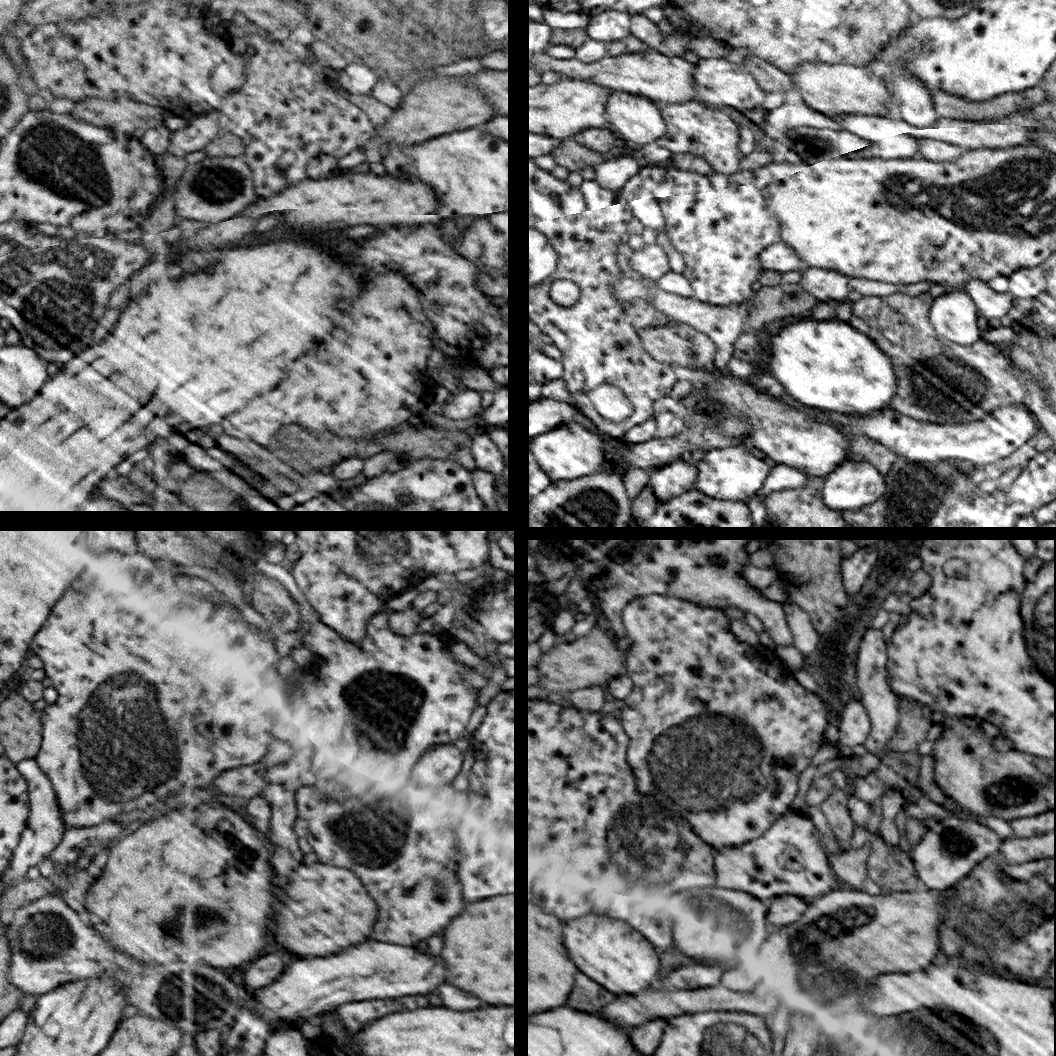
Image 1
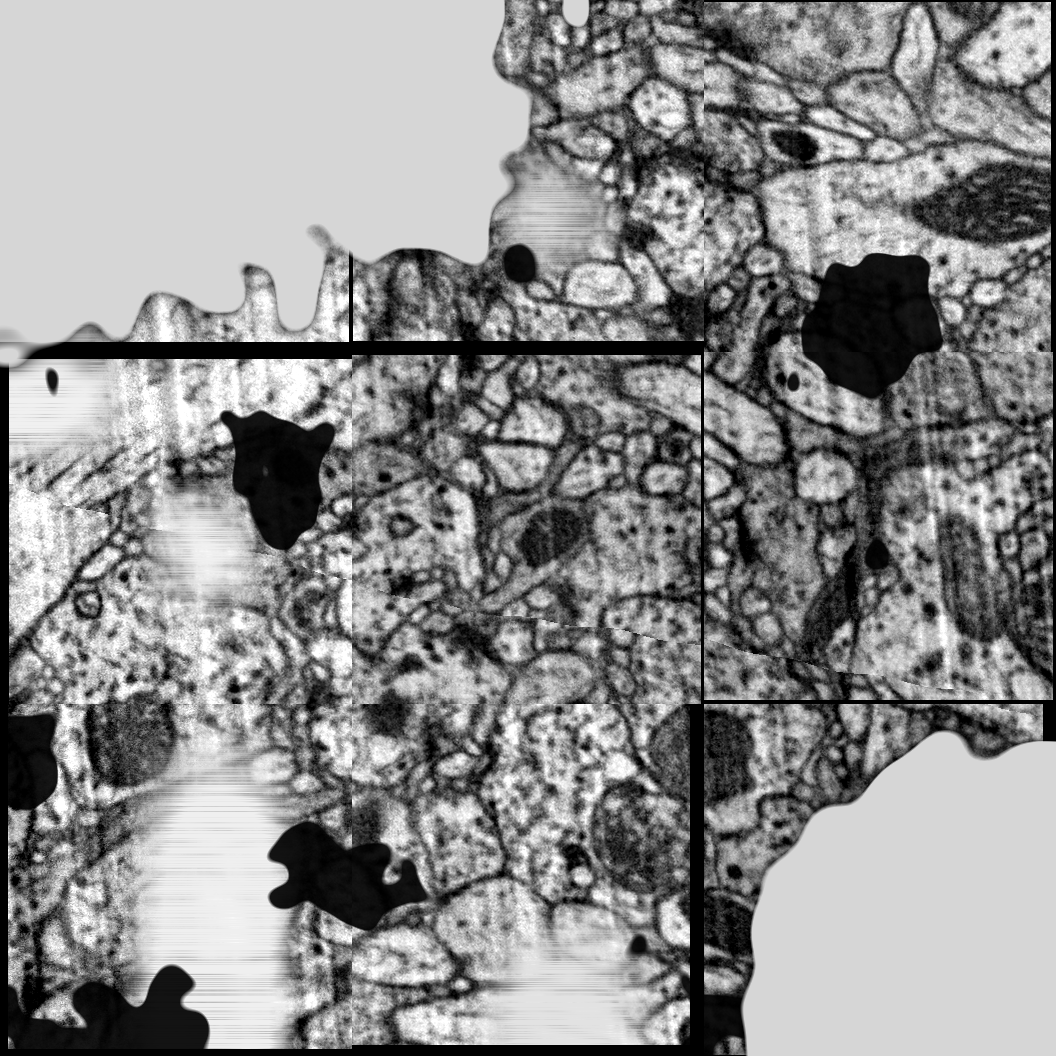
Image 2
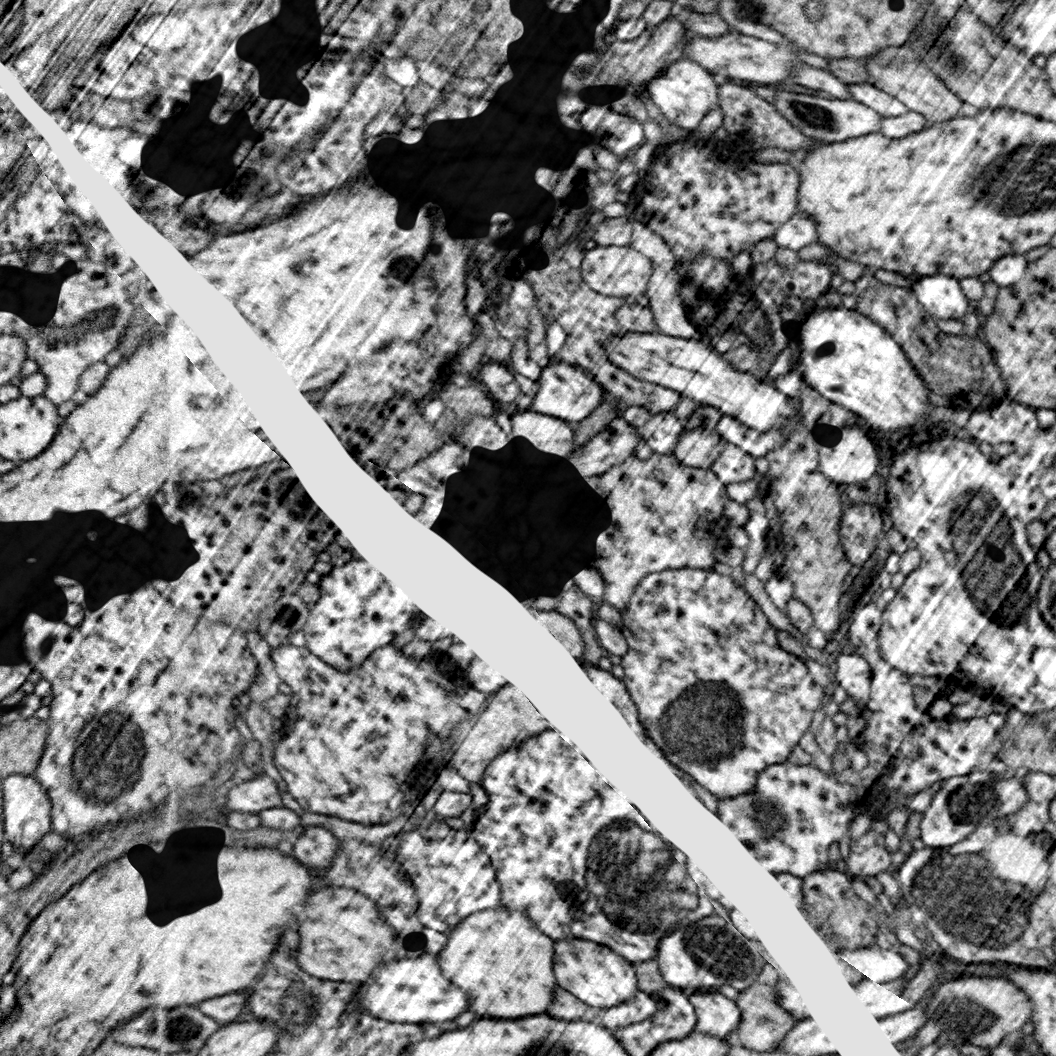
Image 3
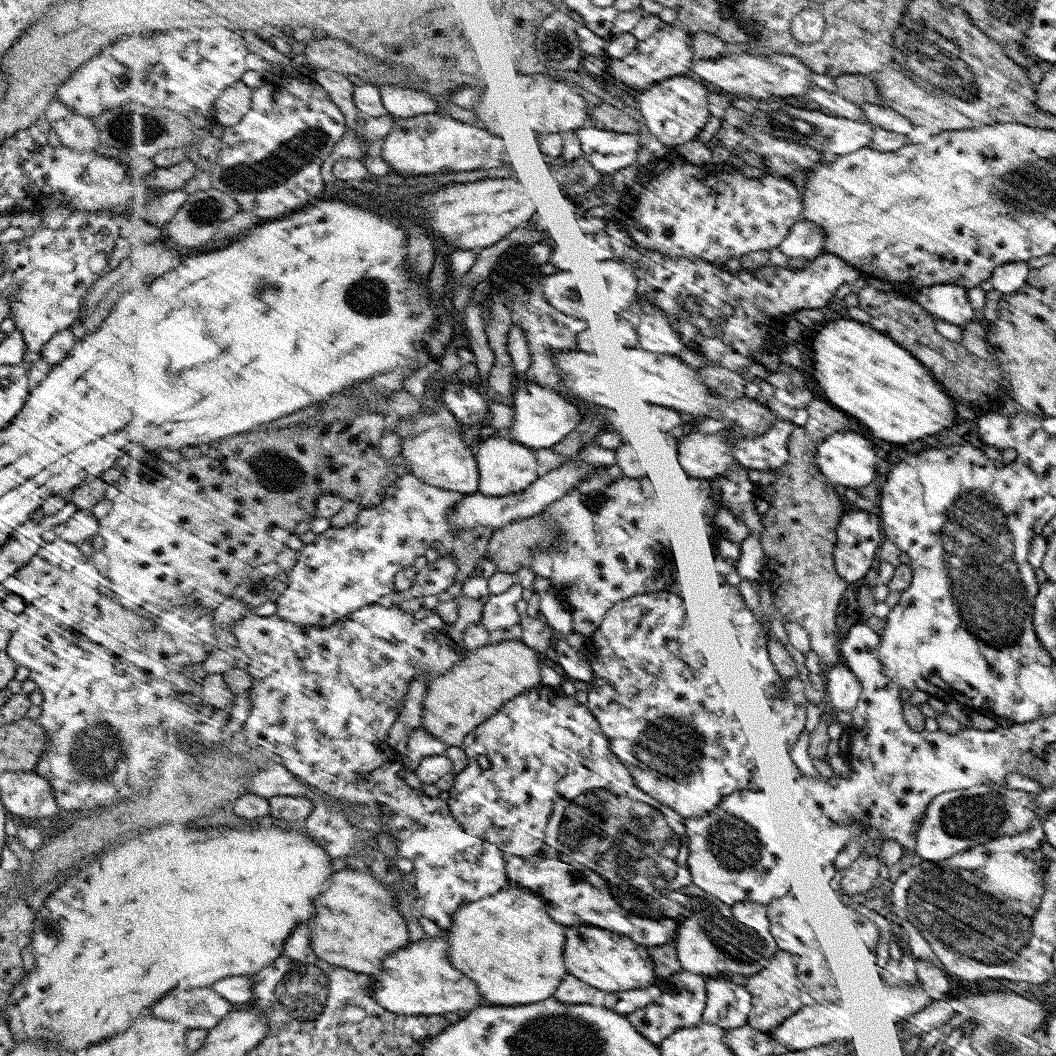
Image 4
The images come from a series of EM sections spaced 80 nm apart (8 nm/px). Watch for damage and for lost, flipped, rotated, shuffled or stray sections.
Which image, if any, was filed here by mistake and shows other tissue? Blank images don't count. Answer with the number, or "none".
none

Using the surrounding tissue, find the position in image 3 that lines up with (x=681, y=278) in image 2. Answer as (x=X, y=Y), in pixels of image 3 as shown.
(x=700, y=266)

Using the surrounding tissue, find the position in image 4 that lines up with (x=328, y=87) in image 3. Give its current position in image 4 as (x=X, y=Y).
(x=294, y=111)

